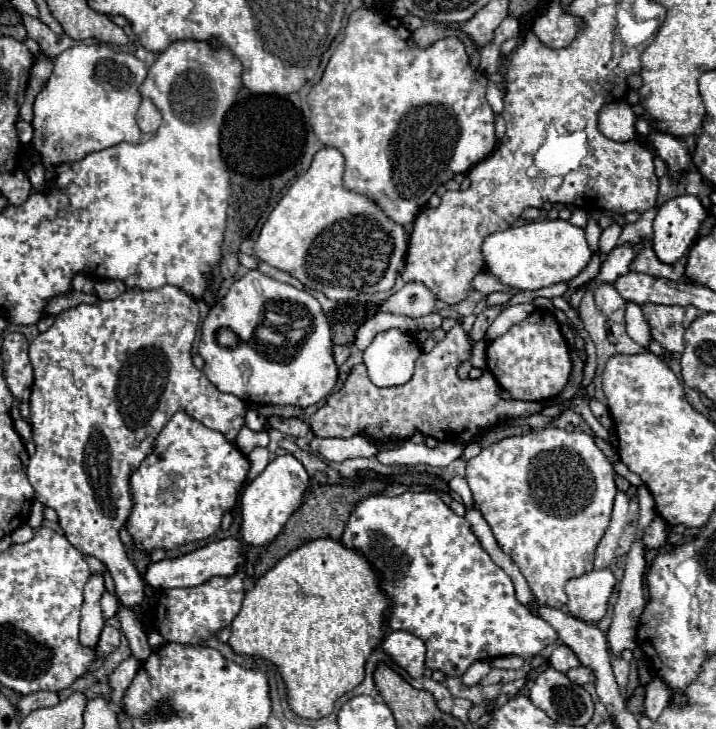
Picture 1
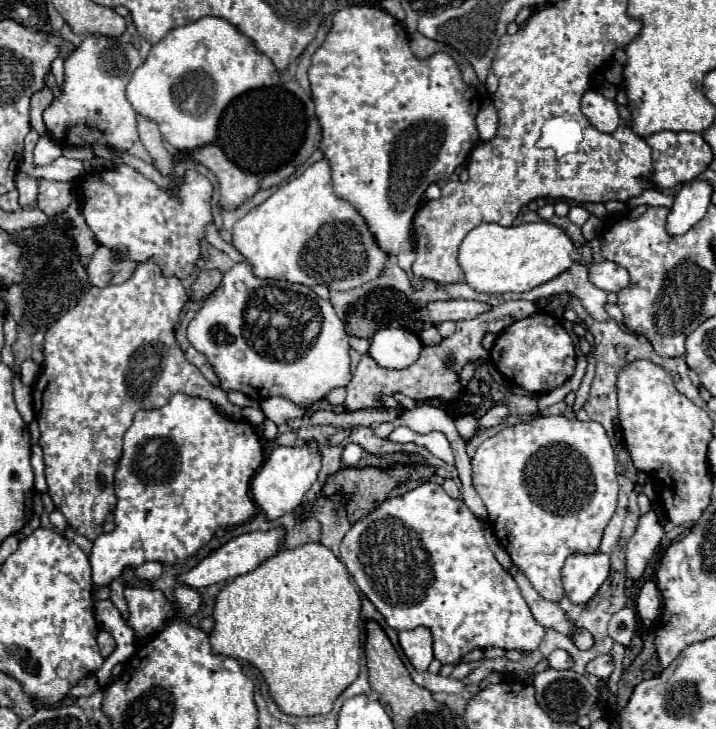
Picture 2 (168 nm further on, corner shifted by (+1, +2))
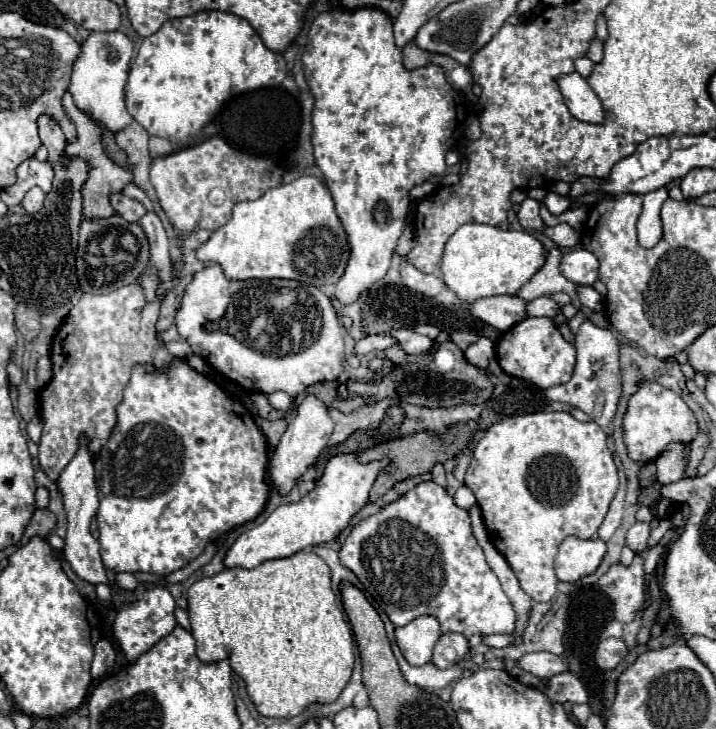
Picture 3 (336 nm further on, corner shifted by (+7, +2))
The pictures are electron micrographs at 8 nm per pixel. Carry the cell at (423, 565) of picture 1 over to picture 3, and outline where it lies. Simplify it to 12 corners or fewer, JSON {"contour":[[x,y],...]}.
{"contour":[[417,484],[341,564],[395,626],[515,632],[467,510]]}

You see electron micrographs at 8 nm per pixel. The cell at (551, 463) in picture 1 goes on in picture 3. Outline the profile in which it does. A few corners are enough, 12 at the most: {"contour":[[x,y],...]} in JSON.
{"contour":[[569,412],[489,426],[473,490],[533,602],[567,536],[597,538],[619,476]]}

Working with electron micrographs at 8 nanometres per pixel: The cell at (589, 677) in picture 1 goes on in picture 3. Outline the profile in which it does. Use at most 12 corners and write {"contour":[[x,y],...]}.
{"contour":[[607,638],[593,660],[599,670],[613,670],[629,650],[621,640]]}

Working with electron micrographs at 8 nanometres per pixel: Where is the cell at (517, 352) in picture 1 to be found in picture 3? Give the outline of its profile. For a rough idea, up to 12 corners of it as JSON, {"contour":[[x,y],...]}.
{"contour":[[527,318],[497,342],[505,374],[541,390],[567,384],[575,348],[551,318]]}

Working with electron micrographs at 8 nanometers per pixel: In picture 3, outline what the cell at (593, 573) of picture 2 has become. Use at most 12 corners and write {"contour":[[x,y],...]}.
{"contour":[[569,536],[555,556],[561,582],[593,574],[605,556],[603,540]]}

